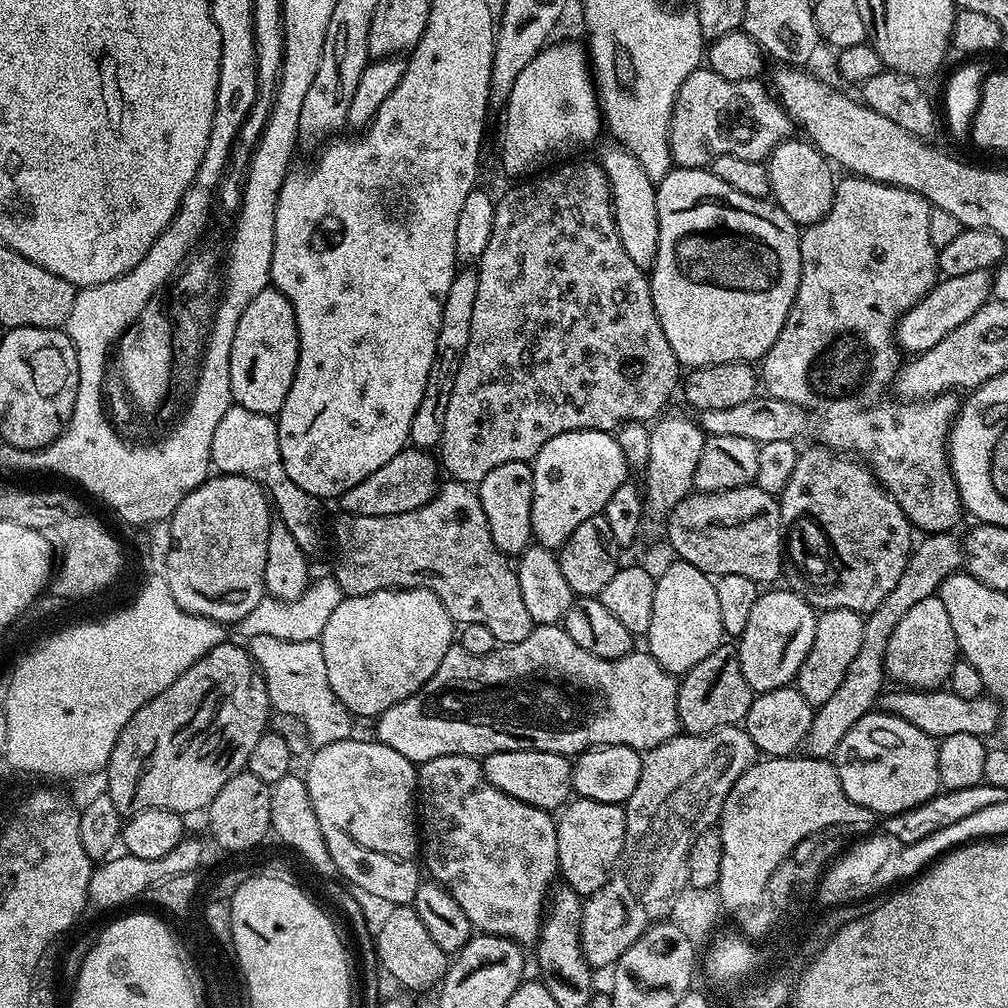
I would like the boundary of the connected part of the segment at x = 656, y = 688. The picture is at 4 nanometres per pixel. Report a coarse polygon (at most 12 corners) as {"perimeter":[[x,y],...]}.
{"perimeter":[[560,624],[446,650],[374,736],[417,766],[681,731],[677,677]]}

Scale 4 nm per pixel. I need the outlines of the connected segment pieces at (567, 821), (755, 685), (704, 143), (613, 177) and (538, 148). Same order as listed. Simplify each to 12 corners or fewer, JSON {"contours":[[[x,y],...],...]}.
{"contours":[[[573,799],[556,820],[558,872],[582,898],[622,854],[619,804]],[[761,591],[738,637],[756,694],[789,687],[817,609]],[[707,66],[682,82],[697,165],[764,162],[794,125],[759,79]],[[612,146],[602,163],[618,238],[634,266],[658,250],[656,184]],[[549,43],[510,90],[500,160],[531,177],[594,143],[589,53]]]}

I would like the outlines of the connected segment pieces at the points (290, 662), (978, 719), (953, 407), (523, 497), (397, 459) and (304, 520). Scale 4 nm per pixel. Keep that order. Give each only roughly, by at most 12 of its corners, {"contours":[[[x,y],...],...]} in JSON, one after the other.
{"contours":[[[319,640],[246,647],[269,707],[301,717],[313,749],[350,739]],[[901,687],[878,708],[927,736],[974,734],[1000,726],[995,696]],[[865,176],[800,234],[767,395],[816,408],[921,533],[962,517],[955,391],[884,400],[938,279],[931,204]],[[529,461],[494,466],[478,485],[494,546],[533,543]],[[400,451],[339,497],[347,515],[384,517],[439,491],[431,453]],[[229,408],[212,464],[250,478],[306,554],[322,501],[290,482],[272,416]]]}

